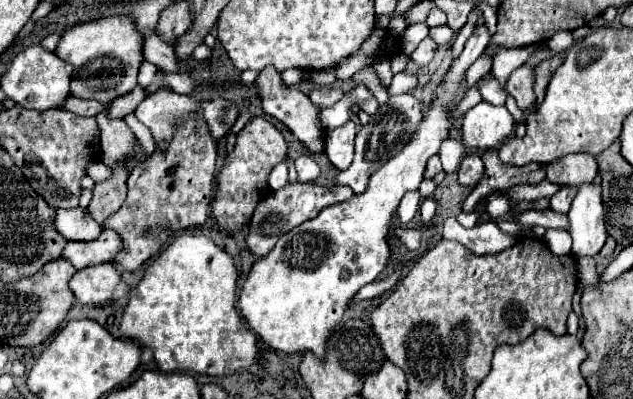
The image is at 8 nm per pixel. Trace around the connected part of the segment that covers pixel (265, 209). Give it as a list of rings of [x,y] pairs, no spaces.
[[[293,183],[293,185],[287,185],[283,187],[281,191],[275,191],[271,193],[269,197],[265,197],[255,213],[253,213],[253,227],[249,229],[247,233],[247,249],[255,255],[255,257],[263,257],[267,255],[271,249],[273,249],[273,243],[277,243],[277,239],[287,233],[289,229],[301,225],[303,221],[309,221],[313,217],[319,215],[319,211],[327,205],[333,205],[333,203],[341,203],[341,201],[347,201],[349,197],[353,195],[353,191],[349,187],[335,187],[333,191],[325,189],[325,187],[319,187],[319,185],[313,185],[313,183]]]

